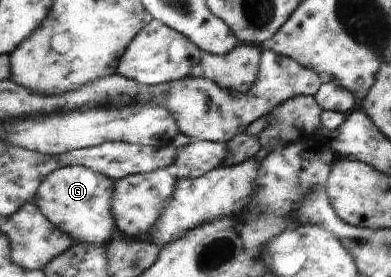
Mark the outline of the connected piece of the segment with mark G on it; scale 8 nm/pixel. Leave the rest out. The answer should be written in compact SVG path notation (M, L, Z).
M80 165L62 167L50 173L41 182L32 202L41 208L42 214L58 227L58 230L69 234L76 243L89 242L104 247L113 238L114 232L117 232L113 216L115 184L116 181L112 178L90 167Z

